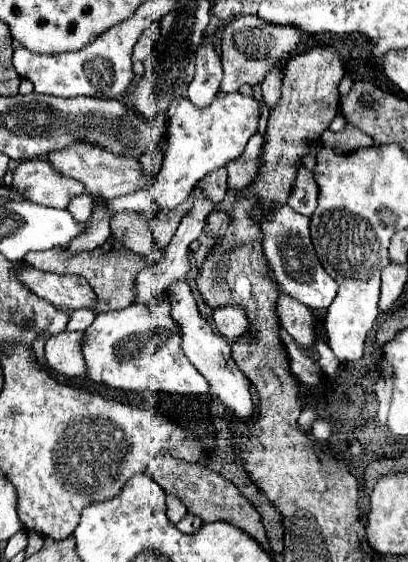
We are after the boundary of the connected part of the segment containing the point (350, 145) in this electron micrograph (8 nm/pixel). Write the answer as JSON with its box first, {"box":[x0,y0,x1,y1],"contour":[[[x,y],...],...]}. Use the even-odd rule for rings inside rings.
{"box":[321,125,373,151],"contour":[[[347,125],[339,133],[333,133],[329,129],[323,131],[321,143],[323,145],[335,145],[339,151],[353,151],[353,149],[359,149],[359,147],[373,145],[373,139],[369,139],[369,135],[365,135],[363,131],[357,131],[357,127]]]}

